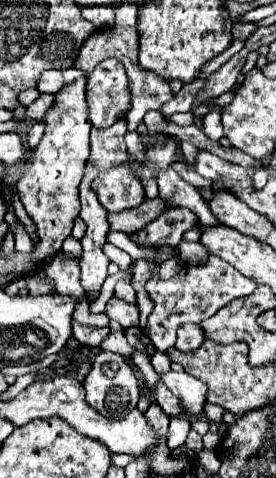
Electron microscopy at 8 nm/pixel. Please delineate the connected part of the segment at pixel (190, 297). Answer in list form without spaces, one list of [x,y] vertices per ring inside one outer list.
[[[210,255],[208,263],[204,267],[188,267],[184,265],[182,271],[168,279],[168,281],[156,281],[146,285],[146,293],[154,301],[154,311],[148,317],[148,335],[156,349],[166,351],[176,343],[176,329],[184,323],[200,323],[206,317],[214,315],[218,309],[228,305],[232,299],[250,295],[258,283],[246,275],[242,275],[238,269],[234,269],[230,263],[222,261],[220,257]]]

